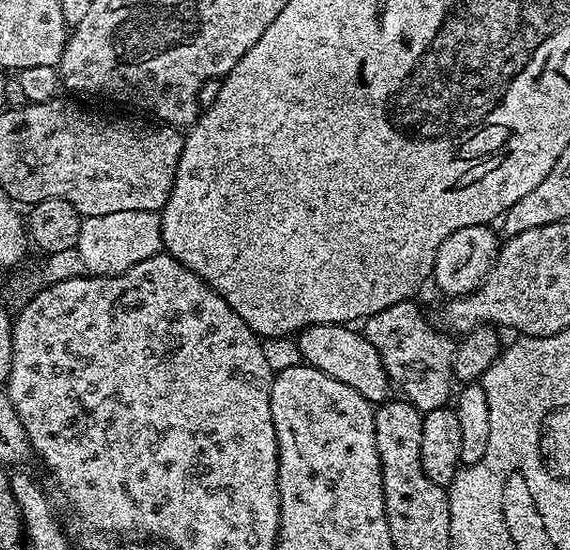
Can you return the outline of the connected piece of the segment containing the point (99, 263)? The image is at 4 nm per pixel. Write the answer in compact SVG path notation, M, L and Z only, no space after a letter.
M124 210L113 214L85 217L80 223L75 249L82 258L85 271L91 275L116 276L132 269L146 258L159 255L162 247L159 213Z

